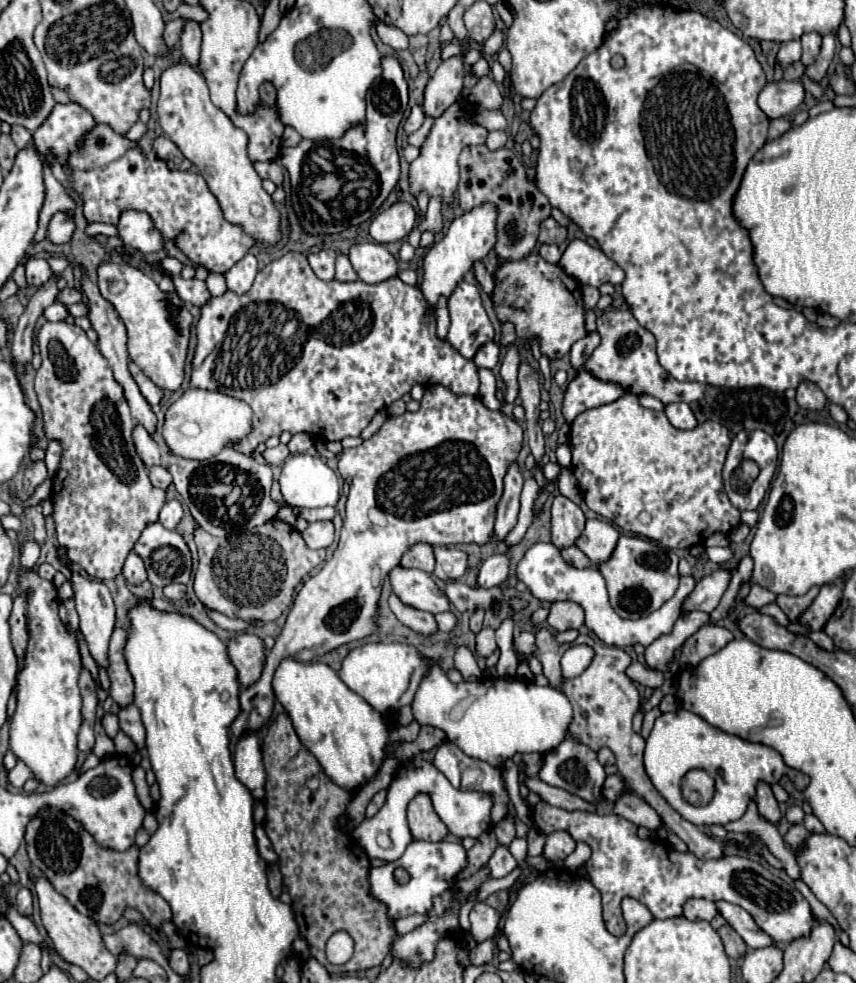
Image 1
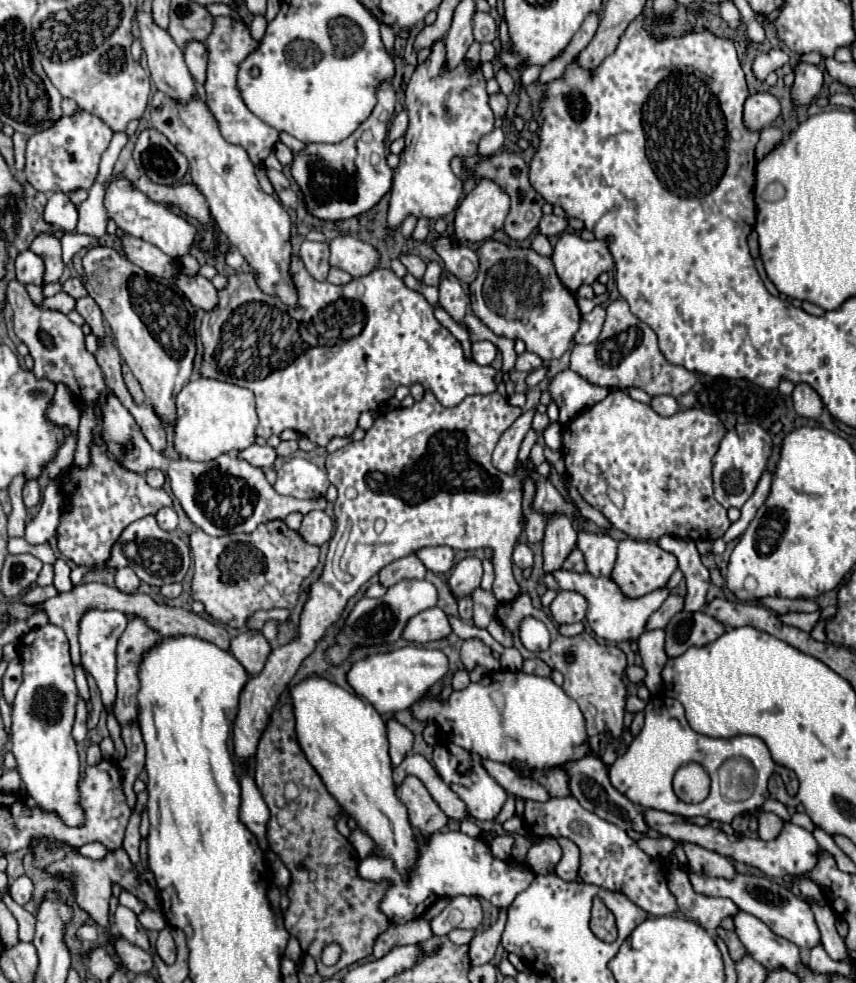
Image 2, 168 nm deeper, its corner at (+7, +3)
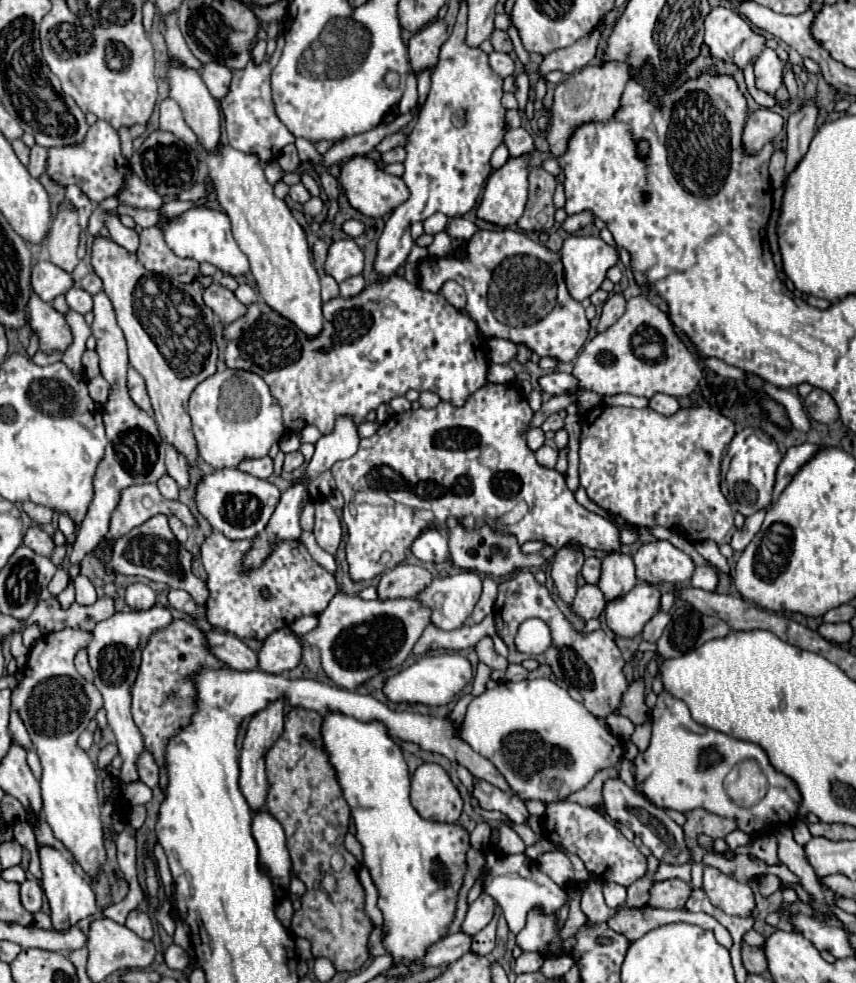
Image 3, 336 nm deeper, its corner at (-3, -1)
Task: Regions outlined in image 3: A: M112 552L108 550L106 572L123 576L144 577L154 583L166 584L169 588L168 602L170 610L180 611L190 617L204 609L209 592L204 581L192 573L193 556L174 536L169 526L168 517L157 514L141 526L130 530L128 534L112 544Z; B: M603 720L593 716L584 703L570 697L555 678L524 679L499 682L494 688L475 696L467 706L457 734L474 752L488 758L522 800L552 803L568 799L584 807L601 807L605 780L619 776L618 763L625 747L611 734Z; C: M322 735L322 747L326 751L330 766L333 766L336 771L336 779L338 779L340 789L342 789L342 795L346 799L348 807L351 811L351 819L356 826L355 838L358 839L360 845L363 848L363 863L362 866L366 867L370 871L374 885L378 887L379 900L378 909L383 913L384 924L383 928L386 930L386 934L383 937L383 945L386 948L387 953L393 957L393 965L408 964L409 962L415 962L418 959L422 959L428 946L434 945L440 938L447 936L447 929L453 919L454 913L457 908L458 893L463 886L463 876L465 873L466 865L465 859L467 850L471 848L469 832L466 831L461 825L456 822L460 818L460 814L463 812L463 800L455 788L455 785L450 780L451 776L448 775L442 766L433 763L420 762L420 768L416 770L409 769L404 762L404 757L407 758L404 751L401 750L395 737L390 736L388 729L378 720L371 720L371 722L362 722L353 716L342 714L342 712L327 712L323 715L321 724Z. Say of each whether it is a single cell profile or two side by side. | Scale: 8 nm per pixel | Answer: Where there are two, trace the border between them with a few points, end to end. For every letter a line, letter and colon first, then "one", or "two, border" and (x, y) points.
A: two, border (169, 589), (183, 589), (200, 609)
B: two, border (617, 767), (611, 766), (601, 769), (580, 789), (571, 793), (567, 798)
C: two, border (412, 772), (410, 775), (409, 794), (412, 807), (425, 819), (455, 823)

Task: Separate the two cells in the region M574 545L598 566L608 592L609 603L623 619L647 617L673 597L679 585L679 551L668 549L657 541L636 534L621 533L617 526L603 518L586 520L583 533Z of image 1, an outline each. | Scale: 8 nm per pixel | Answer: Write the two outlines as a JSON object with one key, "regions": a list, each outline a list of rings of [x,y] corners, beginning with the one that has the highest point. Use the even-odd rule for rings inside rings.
{"regions":[[[[588,519],[583,533],[577,537],[574,545],[591,560],[592,566],[599,566],[613,553],[620,534],[617,526],[608,520]]],[[[621,533],[609,559],[599,563],[599,572],[608,592],[609,603],[623,619],[647,617],[673,597],[679,585],[679,551],[668,549],[657,541],[636,534]]]]}

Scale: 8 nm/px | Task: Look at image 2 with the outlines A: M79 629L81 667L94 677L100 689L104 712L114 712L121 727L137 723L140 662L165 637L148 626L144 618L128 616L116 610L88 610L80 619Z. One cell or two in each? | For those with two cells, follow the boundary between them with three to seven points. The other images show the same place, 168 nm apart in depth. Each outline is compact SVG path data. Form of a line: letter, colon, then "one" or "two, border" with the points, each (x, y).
A: two, border (130, 616), (116, 646), (116, 697), (113, 711)

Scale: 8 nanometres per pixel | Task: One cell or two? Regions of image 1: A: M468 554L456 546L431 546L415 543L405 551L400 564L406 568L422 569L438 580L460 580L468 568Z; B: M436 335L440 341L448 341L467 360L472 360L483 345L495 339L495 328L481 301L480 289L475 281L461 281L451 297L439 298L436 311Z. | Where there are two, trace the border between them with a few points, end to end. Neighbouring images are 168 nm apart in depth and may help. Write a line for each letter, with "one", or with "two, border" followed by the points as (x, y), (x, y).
A: two, border (434, 546), (433, 554), (435, 561), (433, 574)
B: two, border (447, 298), (445, 305), (449, 316), (446, 337), (448, 340)

